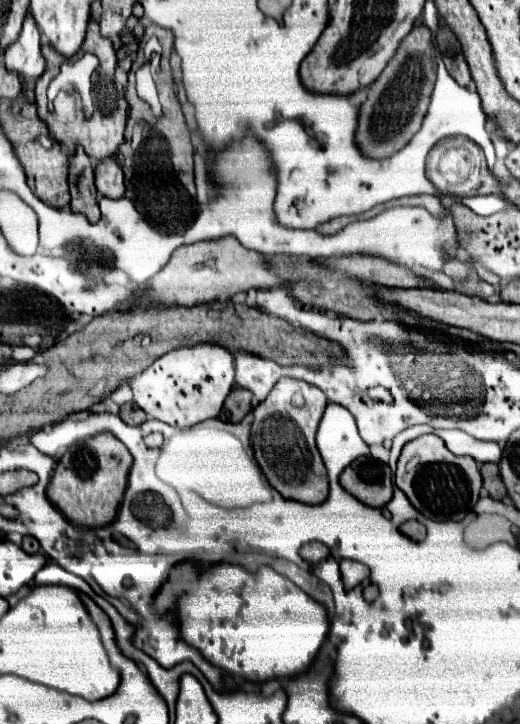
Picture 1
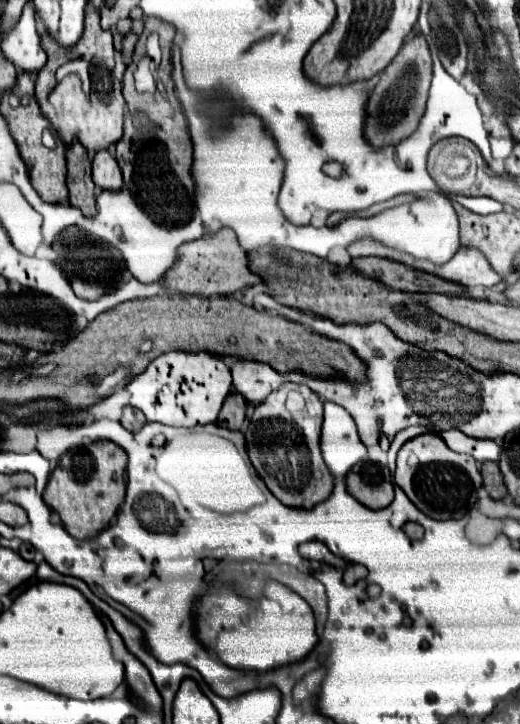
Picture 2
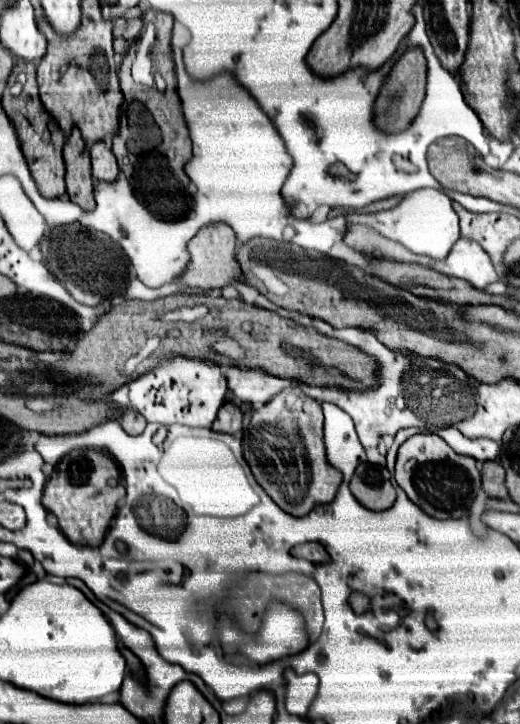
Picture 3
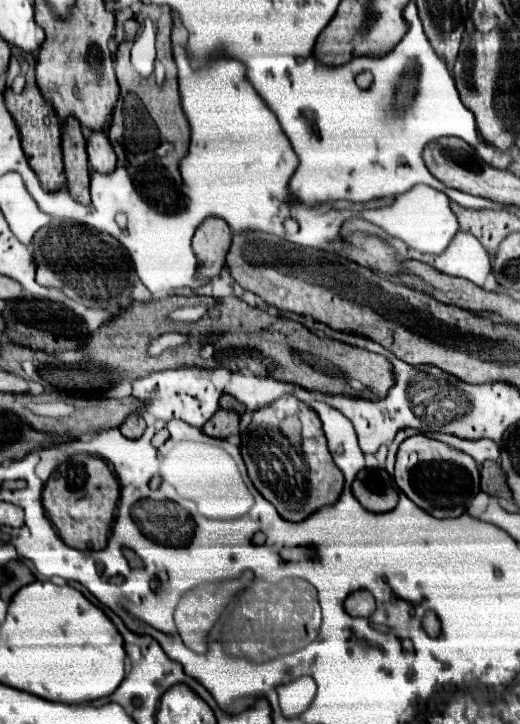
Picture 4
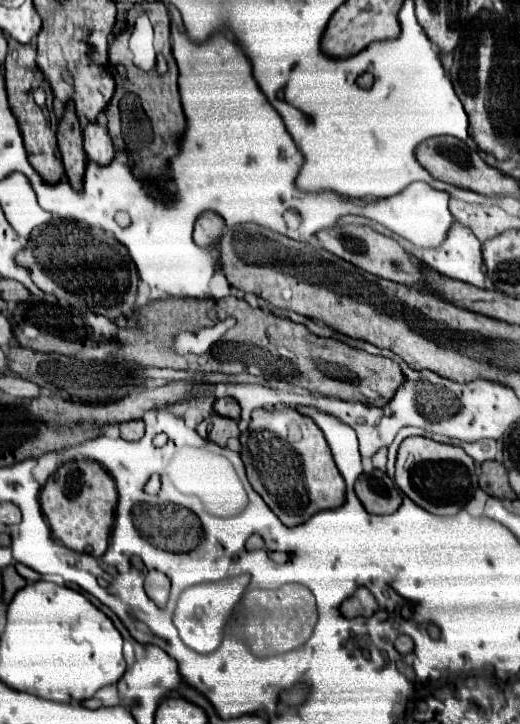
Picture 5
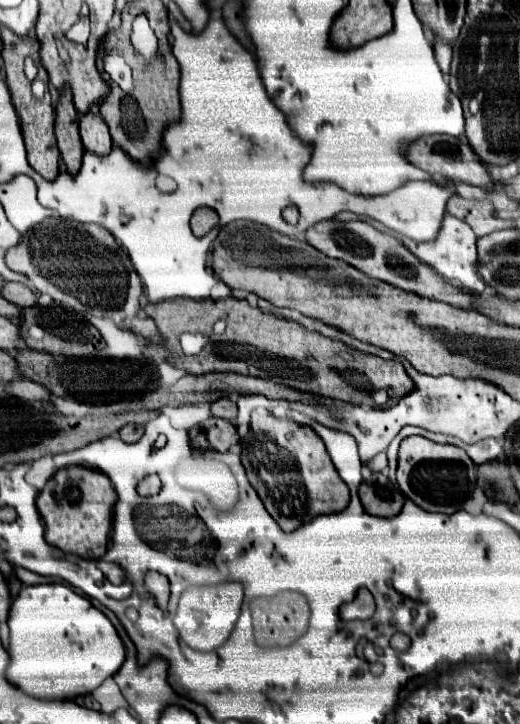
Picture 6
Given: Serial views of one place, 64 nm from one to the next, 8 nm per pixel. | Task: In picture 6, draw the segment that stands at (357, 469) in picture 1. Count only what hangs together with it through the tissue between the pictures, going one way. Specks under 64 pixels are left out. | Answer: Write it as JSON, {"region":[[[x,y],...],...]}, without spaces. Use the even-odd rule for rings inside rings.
{"region":[[[378,478],[376,482],[364,482],[360,486],[360,500],[368,514],[380,518],[392,518],[404,506],[404,494],[392,482]]]}

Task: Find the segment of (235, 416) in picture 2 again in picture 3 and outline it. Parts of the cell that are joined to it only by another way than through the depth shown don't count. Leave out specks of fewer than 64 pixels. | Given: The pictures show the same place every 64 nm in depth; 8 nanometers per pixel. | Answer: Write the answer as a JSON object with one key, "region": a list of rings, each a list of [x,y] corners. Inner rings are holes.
{"region":[[[224,404],[218,410],[216,422],[210,426],[214,432],[224,432],[224,434],[236,434],[242,430],[242,412],[236,404]]]}

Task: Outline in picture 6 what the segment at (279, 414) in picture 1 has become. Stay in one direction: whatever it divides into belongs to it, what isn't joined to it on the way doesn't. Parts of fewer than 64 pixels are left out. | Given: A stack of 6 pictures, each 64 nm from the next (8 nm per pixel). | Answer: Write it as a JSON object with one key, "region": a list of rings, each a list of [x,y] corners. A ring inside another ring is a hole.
{"region":[[[252,412],[250,434],[242,438],[242,466],[268,514],[284,532],[292,532],[320,514],[342,512],[350,502],[350,490],[336,476],[324,442],[314,430],[274,418],[270,412]]]}

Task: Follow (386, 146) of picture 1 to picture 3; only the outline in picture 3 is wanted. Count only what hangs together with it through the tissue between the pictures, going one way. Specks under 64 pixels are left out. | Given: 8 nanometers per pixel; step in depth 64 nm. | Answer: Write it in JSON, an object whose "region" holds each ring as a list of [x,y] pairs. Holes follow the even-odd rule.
{"region":[[[414,48],[408,50],[390,70],[386,84],[376,100],[376,126],[382,128],[384,132],[402,132],[404,128],[408,128],[408,124],[416,118],[416,112],[424,100],[424,84],[426,84],[426,60],[424,54]]]}

